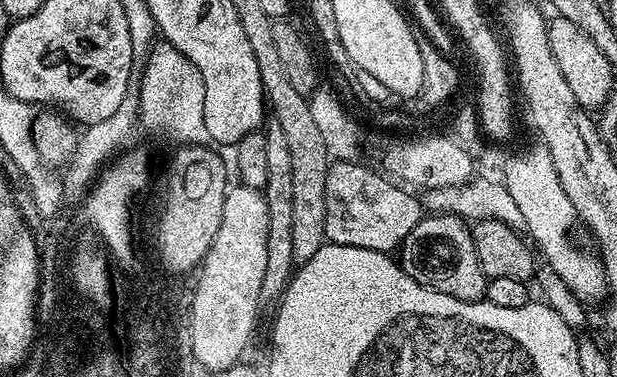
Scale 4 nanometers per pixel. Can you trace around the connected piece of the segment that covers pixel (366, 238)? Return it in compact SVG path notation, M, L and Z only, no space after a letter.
M334 160L329 166L325 180L326 238L335 245L363 247L367 251L392 254L400 250L411 227L421 221L422 202L418 198L416 201L408 188L361 164L357 161Z

